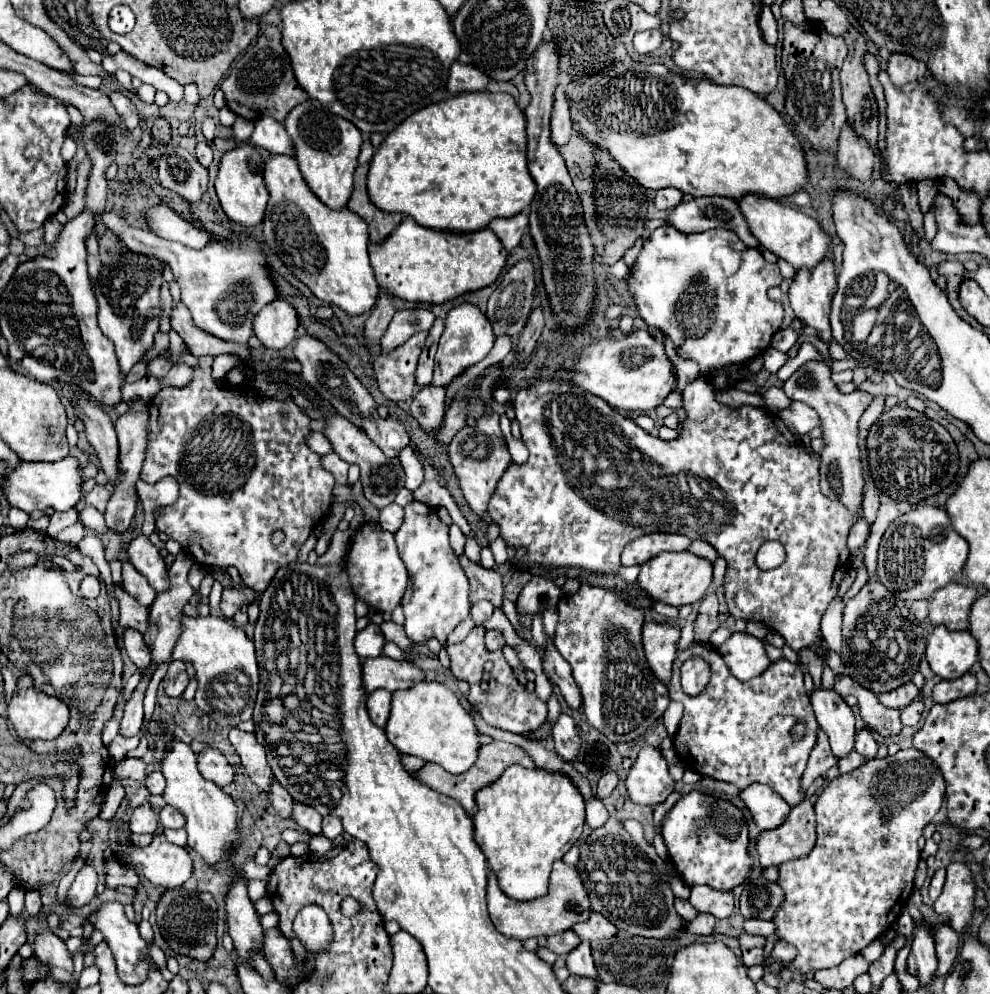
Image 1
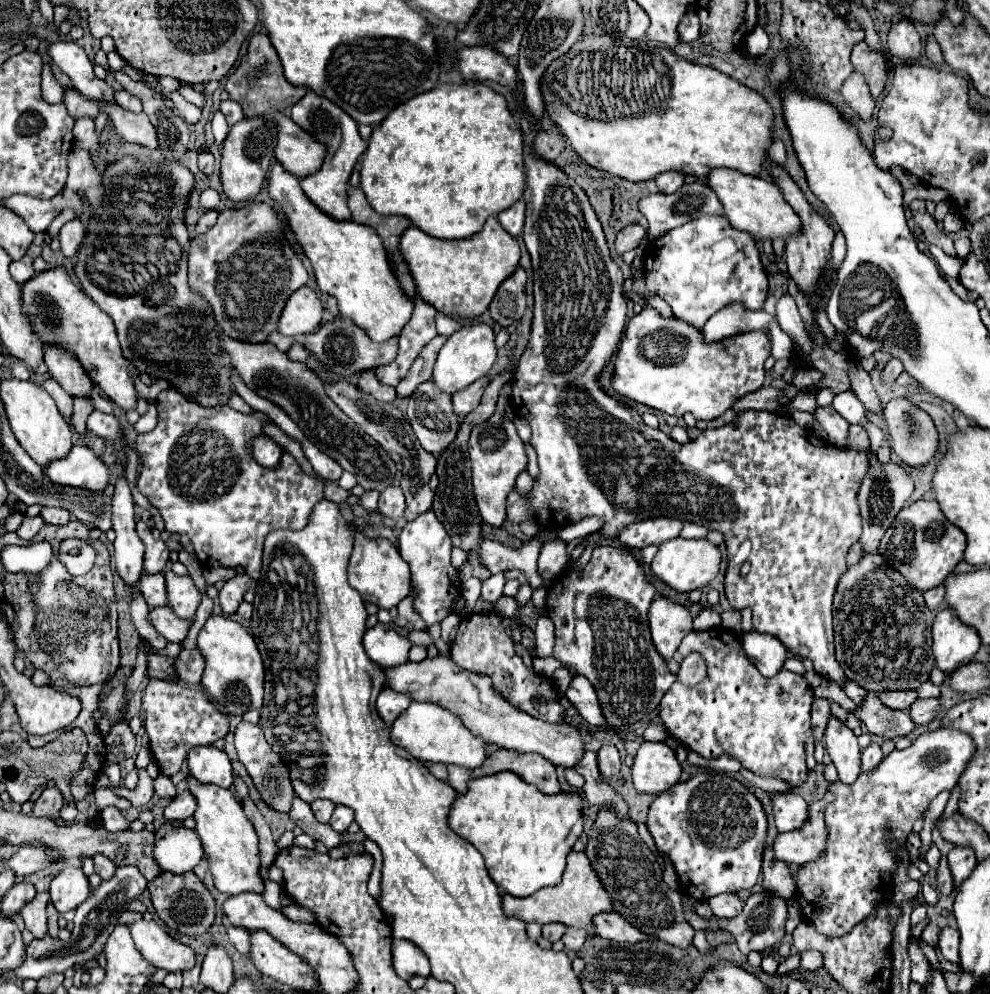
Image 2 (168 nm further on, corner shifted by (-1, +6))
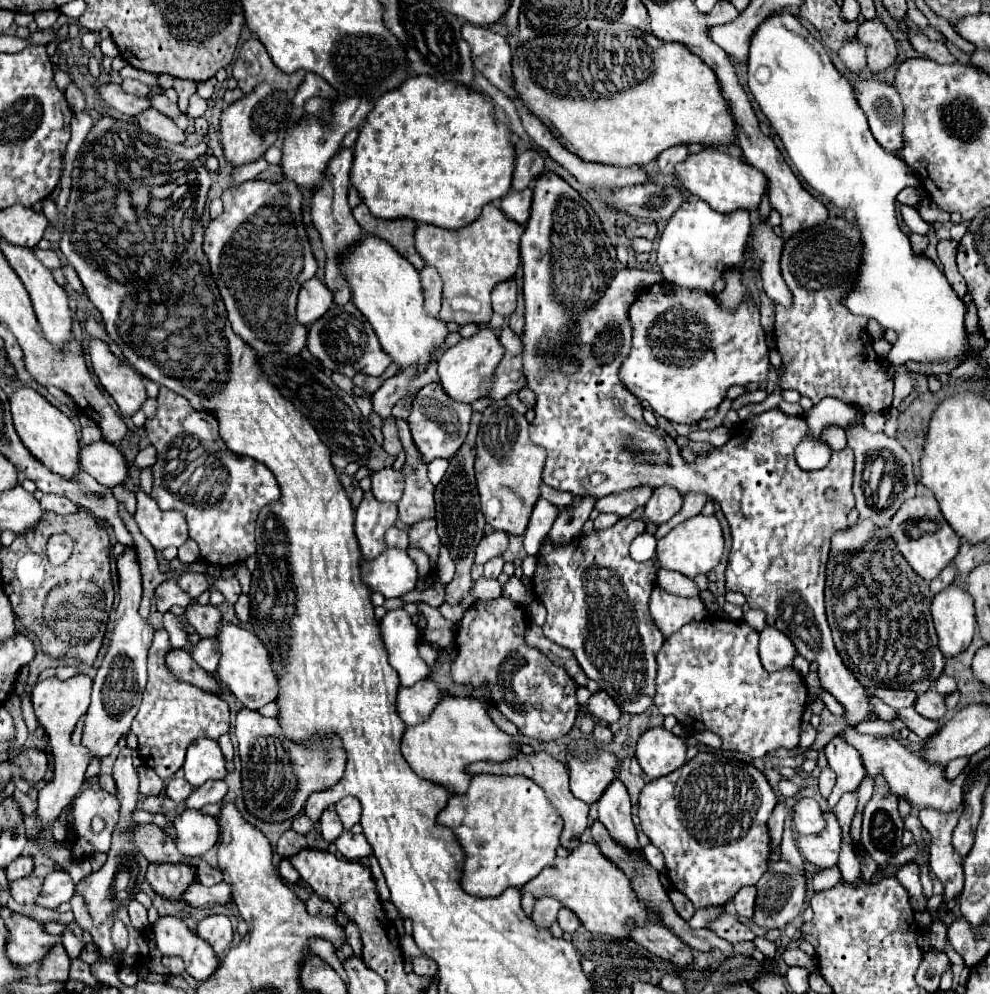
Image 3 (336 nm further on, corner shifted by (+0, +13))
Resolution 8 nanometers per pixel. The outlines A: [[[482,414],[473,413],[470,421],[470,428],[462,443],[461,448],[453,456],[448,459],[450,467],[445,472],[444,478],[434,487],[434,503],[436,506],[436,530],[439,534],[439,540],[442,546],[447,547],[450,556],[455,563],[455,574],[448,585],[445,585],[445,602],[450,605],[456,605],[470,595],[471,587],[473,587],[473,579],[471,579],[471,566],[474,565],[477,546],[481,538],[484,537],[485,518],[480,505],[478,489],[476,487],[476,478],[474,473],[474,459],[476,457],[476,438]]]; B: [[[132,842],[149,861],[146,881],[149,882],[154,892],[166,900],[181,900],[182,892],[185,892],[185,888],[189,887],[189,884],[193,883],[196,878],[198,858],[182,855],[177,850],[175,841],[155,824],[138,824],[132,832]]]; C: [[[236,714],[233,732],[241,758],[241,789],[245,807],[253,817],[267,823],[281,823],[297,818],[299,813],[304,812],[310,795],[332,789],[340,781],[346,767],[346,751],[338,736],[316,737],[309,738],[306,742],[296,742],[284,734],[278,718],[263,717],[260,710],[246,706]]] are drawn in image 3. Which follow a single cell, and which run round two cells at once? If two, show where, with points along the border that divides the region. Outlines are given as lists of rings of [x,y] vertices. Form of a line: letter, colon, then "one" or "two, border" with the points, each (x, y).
A: one
B: two, border (149, 862), (184, 862), (195, 868)
C: one

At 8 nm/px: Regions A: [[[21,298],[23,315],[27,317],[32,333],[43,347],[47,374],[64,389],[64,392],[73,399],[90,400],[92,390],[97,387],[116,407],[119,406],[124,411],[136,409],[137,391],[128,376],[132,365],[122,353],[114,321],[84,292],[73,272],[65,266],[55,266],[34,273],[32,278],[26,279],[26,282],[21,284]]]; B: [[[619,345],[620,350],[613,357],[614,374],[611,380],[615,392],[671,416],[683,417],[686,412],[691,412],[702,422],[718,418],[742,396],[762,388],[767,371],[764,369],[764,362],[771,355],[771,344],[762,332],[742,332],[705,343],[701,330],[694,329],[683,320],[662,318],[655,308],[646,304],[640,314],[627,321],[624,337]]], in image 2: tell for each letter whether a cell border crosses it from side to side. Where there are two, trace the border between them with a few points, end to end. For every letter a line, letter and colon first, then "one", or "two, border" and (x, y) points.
A: two, border (43, 347), (54, 345), (65, 349), (74, 357), (95, 386)
B: one

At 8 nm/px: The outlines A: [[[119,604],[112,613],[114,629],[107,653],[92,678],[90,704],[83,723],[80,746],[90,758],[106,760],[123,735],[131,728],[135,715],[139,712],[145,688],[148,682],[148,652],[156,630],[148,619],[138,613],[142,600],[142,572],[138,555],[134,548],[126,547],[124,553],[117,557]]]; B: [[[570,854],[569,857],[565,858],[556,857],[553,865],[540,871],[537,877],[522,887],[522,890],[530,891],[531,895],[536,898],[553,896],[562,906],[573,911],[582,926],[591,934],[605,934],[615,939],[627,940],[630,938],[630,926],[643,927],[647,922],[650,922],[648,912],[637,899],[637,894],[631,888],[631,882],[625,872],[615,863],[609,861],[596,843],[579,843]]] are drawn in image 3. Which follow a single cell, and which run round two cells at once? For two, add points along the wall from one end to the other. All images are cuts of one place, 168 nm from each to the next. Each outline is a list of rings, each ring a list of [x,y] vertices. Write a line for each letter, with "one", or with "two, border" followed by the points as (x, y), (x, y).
A: one
B: one

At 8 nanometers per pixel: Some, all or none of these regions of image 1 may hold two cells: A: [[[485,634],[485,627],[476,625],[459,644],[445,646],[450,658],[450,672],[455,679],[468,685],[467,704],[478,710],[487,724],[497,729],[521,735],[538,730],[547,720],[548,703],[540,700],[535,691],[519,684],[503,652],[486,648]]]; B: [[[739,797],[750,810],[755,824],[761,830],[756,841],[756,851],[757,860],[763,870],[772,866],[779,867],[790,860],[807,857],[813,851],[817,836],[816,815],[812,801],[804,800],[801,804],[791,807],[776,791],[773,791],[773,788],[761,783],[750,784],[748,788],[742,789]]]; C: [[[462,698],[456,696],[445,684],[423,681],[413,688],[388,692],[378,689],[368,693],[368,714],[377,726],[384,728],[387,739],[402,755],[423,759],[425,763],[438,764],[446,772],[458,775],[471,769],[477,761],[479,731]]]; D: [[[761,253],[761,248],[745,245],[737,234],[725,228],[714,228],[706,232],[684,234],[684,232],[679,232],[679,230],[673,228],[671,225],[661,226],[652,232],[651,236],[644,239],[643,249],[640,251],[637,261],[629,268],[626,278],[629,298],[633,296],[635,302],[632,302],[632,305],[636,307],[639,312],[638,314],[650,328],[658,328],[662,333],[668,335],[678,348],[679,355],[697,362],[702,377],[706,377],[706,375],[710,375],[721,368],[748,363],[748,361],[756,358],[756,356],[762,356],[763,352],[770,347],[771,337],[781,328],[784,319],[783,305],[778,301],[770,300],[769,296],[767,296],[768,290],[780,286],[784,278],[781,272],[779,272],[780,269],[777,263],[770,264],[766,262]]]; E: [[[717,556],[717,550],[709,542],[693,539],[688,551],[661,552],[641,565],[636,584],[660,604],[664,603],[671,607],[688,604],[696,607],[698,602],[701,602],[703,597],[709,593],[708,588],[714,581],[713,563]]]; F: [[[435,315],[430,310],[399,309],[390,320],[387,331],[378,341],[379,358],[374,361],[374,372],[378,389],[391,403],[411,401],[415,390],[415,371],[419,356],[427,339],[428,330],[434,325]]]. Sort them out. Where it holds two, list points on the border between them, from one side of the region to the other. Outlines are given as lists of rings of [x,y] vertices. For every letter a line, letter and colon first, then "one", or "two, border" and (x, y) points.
A: one
B: two, border (792, 807), (786, 819), (777, 827), (761, 831)
C: two, border (392, 693), (390, 710), (384, 727)
D: one
E: two, border (687, 551), (708, 559), (712, 564)
F: two, border (427, 331), (417, 331), (398, 346), (380, 355)

